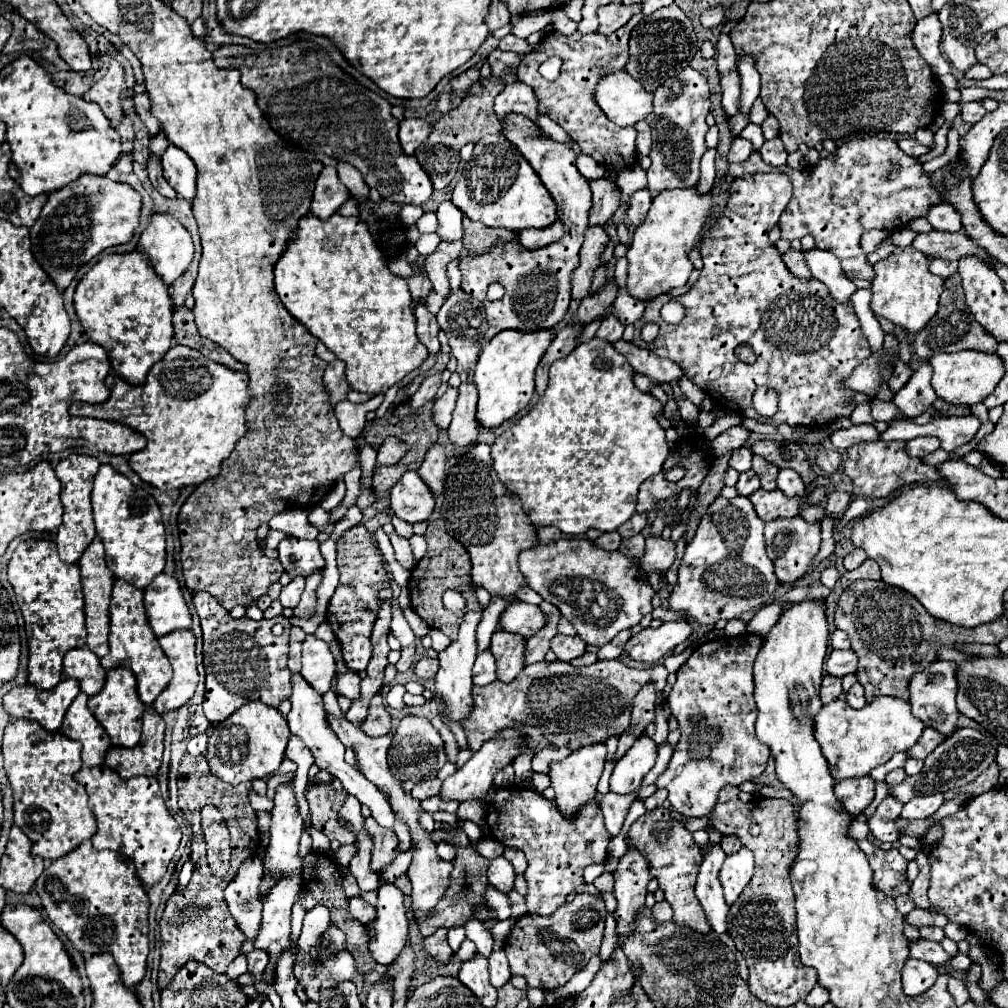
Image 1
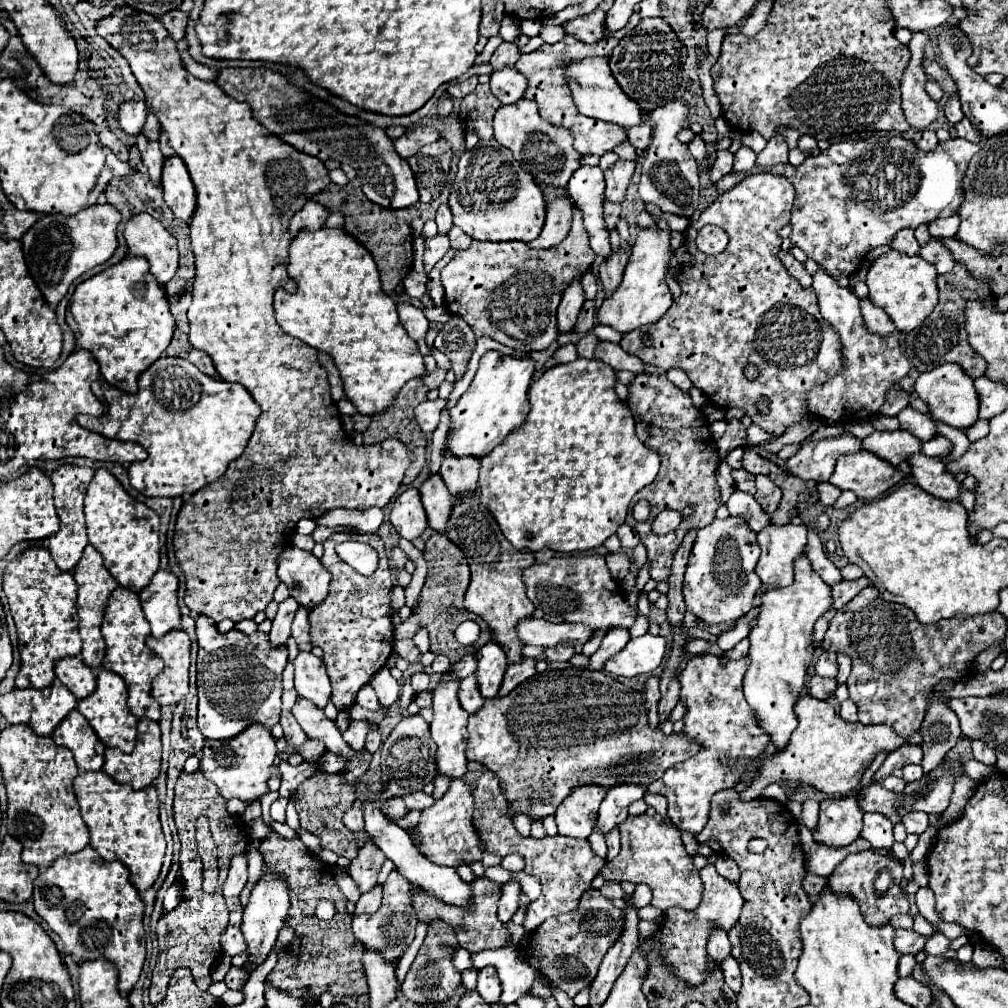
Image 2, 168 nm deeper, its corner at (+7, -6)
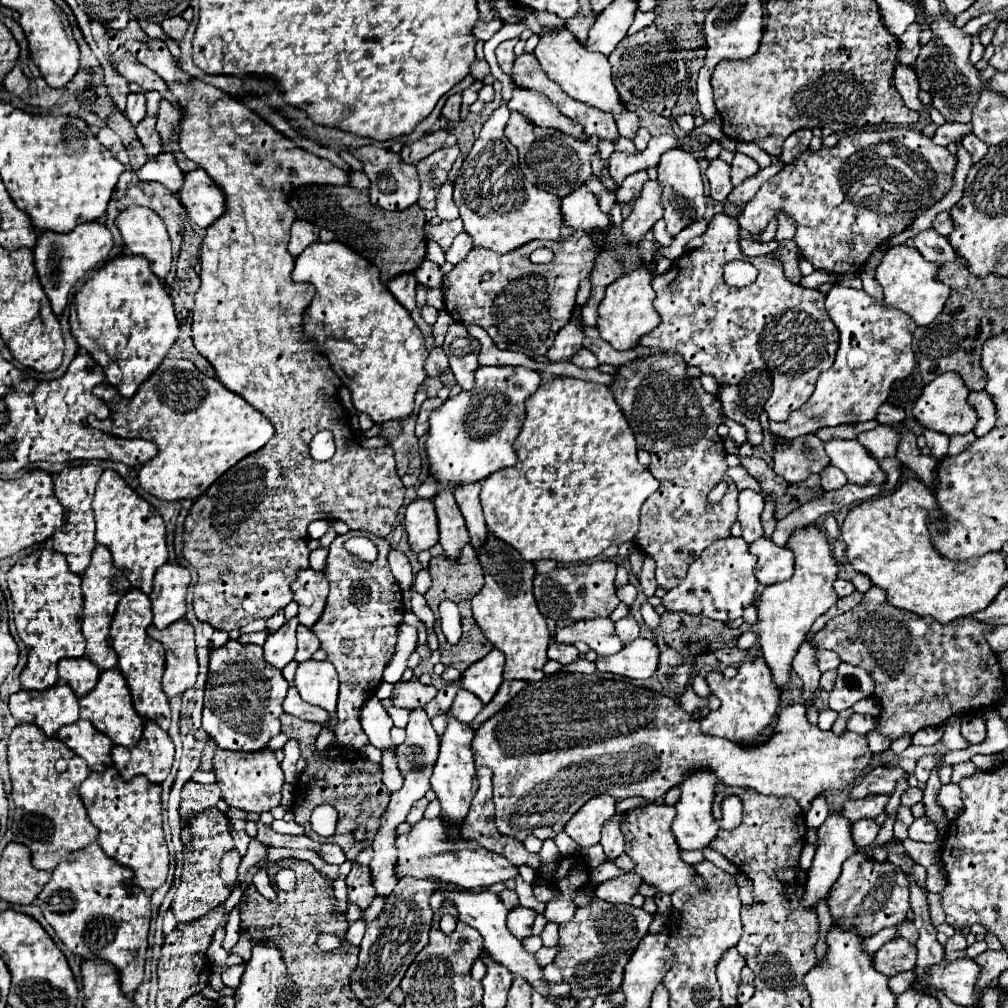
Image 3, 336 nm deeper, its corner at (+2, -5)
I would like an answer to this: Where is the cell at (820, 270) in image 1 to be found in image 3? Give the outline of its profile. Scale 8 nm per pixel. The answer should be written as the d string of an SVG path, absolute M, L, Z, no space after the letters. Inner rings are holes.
M835 284L829 290L825 306L839 330L837 358L833 366L819 376L815 392L799 410L793 410L785 422L769 422L773 434L797 438L825 426L873 420L879 406L885 404L893 382L907 378L915 368L917 360L911 350L911 340L917 326L911 316L877 302L865 294L865 290L847 288L843 284Z

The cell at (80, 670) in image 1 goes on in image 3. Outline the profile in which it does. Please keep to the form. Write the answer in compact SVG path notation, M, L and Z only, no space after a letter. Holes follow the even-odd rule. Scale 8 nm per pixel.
M63 658L59 662L59 678L71 686L71 690L81 698L91 688L95 688L99 678L99 668L91 664L91 660L83 658Z

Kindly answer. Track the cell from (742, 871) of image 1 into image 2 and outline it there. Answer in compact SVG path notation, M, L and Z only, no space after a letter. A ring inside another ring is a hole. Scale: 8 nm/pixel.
M706 865L704 869L700 869L700 879L704 883L702 903L691 912L684 909L668 909L660 927L660 939L664 943L664 961L670 963L674 967L674 975L678 975L680 981L688 985L700 985L704 981L708 931L712 927L722 927L728 931L734 925L734 921L738 921L744 903L738 883L718 875L714 865Z

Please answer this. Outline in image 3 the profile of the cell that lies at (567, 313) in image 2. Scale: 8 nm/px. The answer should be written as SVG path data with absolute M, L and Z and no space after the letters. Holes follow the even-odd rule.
M571 318L571 322L567 324L567 328L563 328L559 332L559 336L555 338L555 344L549 348L547 352L547 360L549 362L563 362L563 360L571 360L571 356L581 348L585 334L577 324L577 318Z

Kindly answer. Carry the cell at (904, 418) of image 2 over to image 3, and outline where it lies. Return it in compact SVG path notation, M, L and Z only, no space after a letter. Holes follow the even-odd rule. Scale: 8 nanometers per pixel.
M923 430L923 436L927 440L927 446L931 448L931 456L935 460L941 460L947 456L947 448L949 448L949 436L943 436L939 432L925 432Z

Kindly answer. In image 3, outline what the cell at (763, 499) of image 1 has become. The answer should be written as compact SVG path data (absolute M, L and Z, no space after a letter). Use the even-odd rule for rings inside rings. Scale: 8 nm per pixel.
M741 490L739 492L739 524L743 528L743 540L747 544L763 536L763 528L759 522L761 512L763 512L763 494Z

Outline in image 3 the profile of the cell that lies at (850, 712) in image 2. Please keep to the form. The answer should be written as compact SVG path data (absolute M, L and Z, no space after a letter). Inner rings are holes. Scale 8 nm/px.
M853 714L853 716L849 718L847 728L849 728L851 732L857 732L857 734L867 734L867 732L871 732L871 730L875 728L875 720L873 720L873 716Z

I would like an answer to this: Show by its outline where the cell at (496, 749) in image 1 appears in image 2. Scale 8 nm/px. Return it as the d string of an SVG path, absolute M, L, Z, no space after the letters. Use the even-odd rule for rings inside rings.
M456 777L450 781L448 791L434 801L432 807L422 811L422 817L416 825L416 833L422 839L420 853L426 855L436 865L458 867L460 863L480 861L482 853L478 849L478 835L472 827L472 811L474 811L474 787L464 777Z

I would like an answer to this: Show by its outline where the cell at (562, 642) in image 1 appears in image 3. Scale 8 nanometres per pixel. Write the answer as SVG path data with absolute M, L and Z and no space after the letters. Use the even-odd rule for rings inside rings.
M551 642L549 644L549 658L551 660L557 660L559 664L571 664L579 658L579 652L575 646L571 644L559 644L559 642Z

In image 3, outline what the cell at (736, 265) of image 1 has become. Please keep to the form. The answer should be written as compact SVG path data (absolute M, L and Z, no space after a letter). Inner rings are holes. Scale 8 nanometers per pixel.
M717 214L703 234L705 244L697 250L685 252L677 258L669 272L657 274L653 278L655 290L655 310L661 316L659 326L643 336L643 346L651 346L655 350L677 350L689 366L699 366L703 374L713 374L719 384L739 384L747 372L753 370L769 370L773 374L773 394L767 400L767 414L771 420L787 420L789 412L797 410L805 404L805 400L813 394L815 382L819 374L831 368L835 360L835 352L839 346L839 332L831 322L825 310L825 294L819 290L807 290L799 284L791 284L783 276L783 268L779 268L777 260L771 256L747 258L739 250L739 224L731 220L727 214ZM733 260L747 260L757 270L759 276L753 284L745 288L727 286L723 280L723 266Z

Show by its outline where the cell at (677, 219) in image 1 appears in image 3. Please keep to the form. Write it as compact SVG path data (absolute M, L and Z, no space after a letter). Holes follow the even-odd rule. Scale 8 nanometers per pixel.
M633 268L631 272L609 284L605 290L605 298L599 304L599 318L595 328L599 330L599 336L617 350L635 348L639 340L659 324L659 314L653 308L655 290L651 288L651 280L653 274L647 268Z

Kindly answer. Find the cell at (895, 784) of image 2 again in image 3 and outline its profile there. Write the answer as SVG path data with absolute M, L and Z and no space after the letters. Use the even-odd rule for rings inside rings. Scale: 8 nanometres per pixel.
M909 788L903 796L901 796L901 804L903 806L915 806L917 802L921 802L923 800L923 792L919 790L919 788Z

